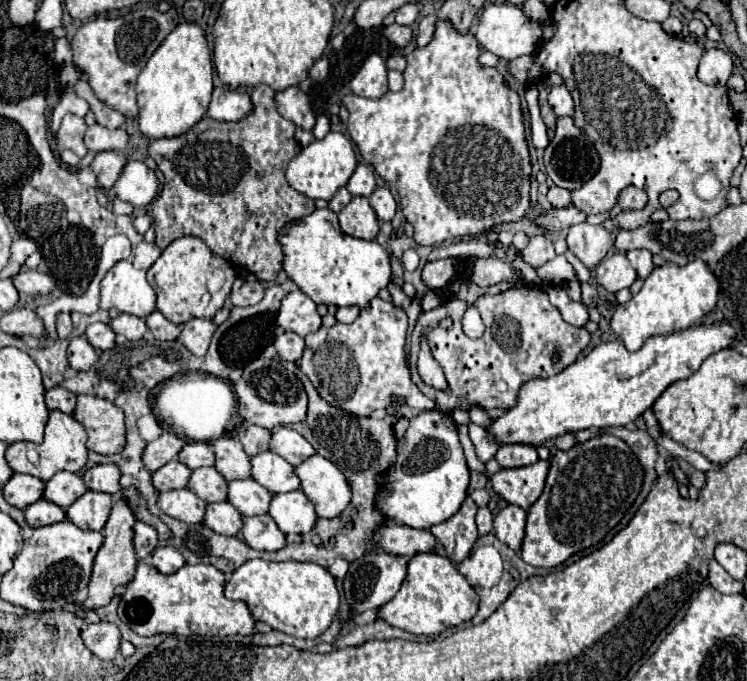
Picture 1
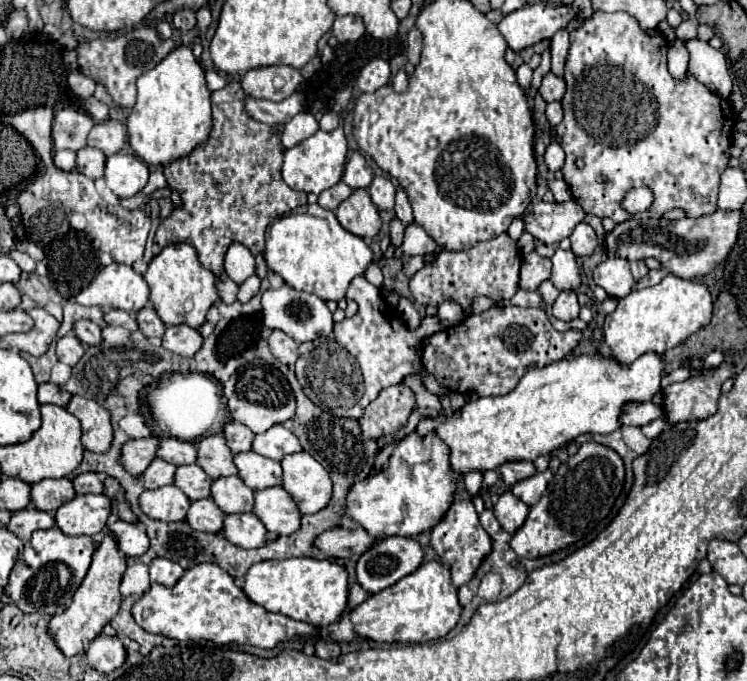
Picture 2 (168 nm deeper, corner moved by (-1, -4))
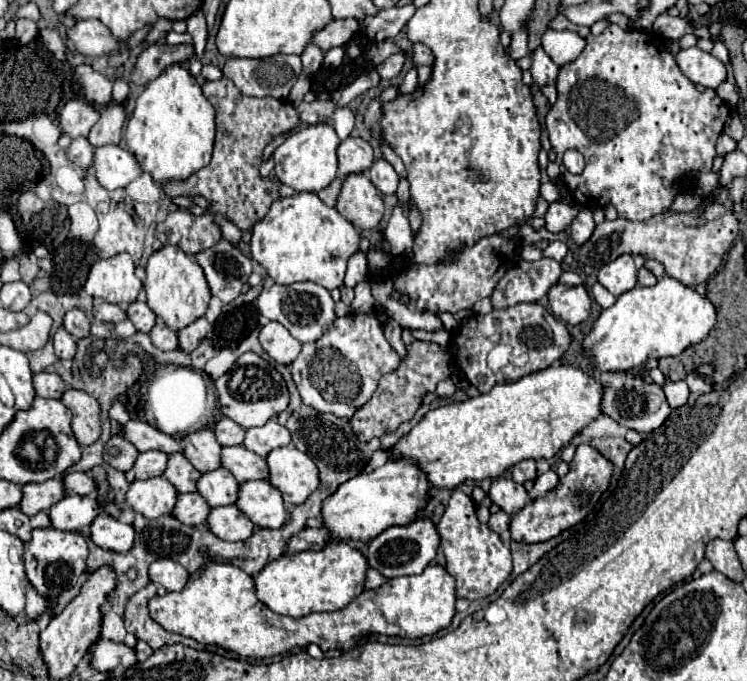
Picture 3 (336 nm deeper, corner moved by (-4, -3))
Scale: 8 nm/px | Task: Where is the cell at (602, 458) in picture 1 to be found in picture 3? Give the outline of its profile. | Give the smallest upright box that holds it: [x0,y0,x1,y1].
[511,445,613,543]

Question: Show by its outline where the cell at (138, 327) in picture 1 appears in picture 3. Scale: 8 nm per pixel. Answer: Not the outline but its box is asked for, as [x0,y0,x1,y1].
[93,301,127,323]

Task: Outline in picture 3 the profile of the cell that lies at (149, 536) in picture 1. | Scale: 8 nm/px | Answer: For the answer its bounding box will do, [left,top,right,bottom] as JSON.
[91,513,135,553]

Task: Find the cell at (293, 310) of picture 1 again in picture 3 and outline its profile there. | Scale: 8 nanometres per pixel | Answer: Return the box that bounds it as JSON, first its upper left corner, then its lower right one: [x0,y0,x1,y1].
[257,283,335,343]

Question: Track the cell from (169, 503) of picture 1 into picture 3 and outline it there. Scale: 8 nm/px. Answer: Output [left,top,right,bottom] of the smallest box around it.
[127,475,177,519]

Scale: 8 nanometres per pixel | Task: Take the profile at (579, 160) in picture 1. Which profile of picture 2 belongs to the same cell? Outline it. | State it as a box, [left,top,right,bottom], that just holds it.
[546,102,562,126]

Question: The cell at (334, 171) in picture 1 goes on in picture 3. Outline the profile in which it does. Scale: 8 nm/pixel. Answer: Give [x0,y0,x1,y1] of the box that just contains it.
[275,123,341,193]

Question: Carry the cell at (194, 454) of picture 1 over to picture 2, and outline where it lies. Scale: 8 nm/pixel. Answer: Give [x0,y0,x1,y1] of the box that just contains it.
[156,436,196,466]

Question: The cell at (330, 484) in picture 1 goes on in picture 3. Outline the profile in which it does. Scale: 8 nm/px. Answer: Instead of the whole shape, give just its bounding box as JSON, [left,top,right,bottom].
[267,445,319,505]

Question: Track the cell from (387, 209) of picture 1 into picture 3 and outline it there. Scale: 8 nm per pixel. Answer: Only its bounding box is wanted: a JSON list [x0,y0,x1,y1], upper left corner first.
[367,159,399,195]

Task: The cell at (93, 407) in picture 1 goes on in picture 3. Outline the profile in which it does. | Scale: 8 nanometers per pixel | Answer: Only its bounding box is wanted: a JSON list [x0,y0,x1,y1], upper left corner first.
[61,389,101,445]

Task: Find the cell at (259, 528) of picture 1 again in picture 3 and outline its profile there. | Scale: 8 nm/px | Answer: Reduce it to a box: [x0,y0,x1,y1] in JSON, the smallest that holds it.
[207,505,255,541]

